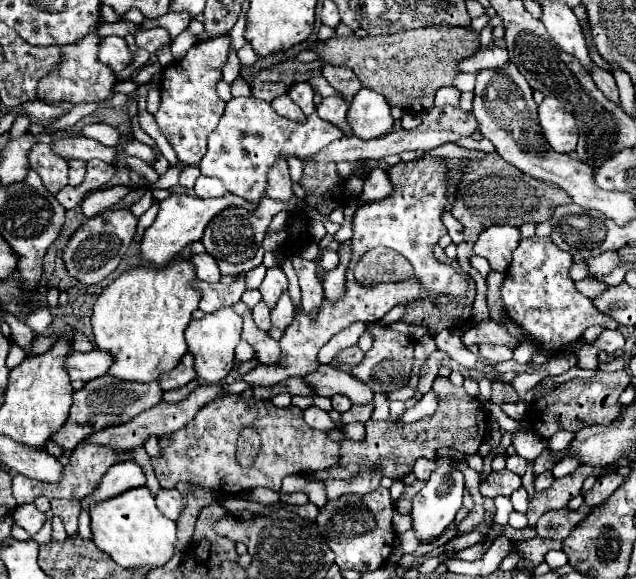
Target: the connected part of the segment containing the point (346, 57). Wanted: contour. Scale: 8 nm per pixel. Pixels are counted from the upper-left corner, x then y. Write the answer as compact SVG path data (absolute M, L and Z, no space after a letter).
M431 25L379 37L333 37L329 41L317 41L315 49L319 59L353 69L363 87L385 95L391 105L419 113L433 107L439 87L453 85L455 75L459 75L459 61L475 55L479 45L479 33L473 27Z

